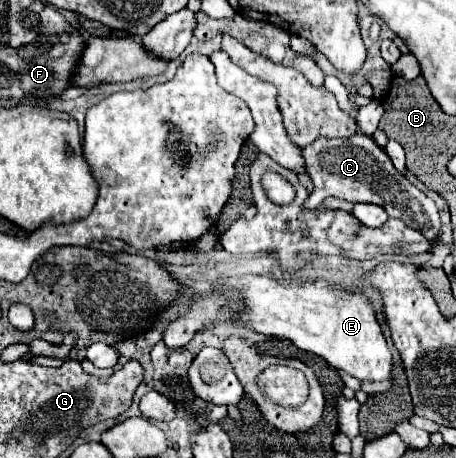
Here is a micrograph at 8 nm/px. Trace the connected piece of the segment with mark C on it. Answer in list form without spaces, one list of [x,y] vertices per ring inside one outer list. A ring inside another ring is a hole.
[[[353,135],[349,139],[317,139],[305,151],[307,171],[315,191],[306,200],[305,209],[315,209],[325,197],[339,197],[351,203],[375,203],[381,205],[389,217],[401,219],[405,225],[421,231],[427,239],[439,235],[439,211],[433,199],[419,191],[405,175],[397,173],[385,149],[381,149],[371,137]]]

